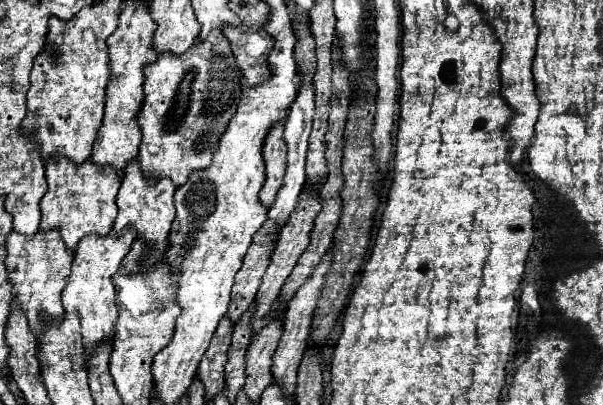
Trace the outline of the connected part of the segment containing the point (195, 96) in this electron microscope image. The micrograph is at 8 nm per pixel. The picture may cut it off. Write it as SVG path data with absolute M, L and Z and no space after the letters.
M220 29L210 31L210 39L196 41L186 53L160 53L158 59L144 67L144 101L138 113L142 143L138 163L144 179L172 179L176 187L200 169L210 167L214 151L242 95L242 75L236 65L230 41Z

